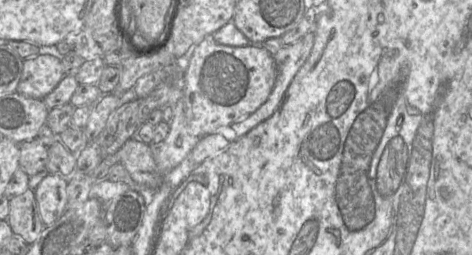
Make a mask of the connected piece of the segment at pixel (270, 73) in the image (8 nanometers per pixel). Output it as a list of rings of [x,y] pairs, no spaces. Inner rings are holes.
[[[207,35],[190,51],[184,72],[184,112],[189,131],[201,138],[254,113],[276,81],[273,56],[260,44],[228,46]]]

